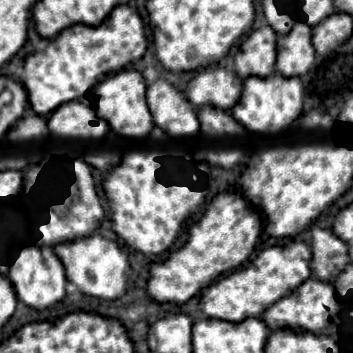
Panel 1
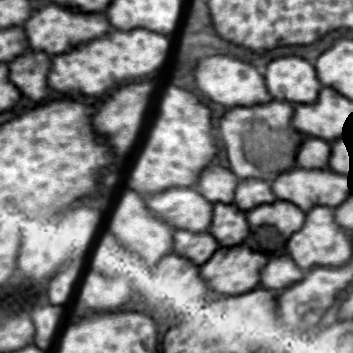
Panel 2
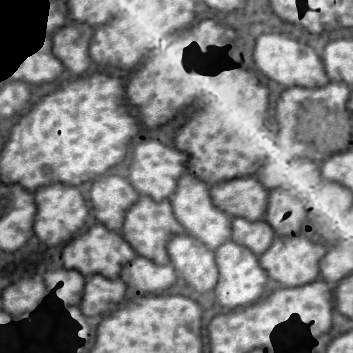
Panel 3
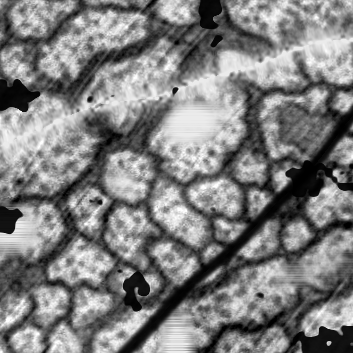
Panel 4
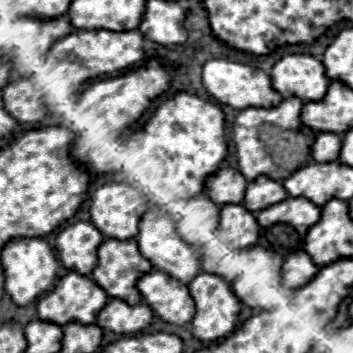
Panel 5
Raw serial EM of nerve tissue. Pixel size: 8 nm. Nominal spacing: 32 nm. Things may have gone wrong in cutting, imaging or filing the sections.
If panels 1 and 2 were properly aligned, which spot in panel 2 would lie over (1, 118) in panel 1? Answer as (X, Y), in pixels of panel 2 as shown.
(309, 291)

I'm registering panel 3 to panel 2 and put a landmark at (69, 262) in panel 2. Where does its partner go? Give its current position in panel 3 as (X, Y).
(85, 229)

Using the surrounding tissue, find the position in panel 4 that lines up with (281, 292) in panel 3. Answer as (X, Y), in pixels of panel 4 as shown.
(247, 267)

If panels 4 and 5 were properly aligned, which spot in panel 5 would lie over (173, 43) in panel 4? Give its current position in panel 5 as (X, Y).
(163, 60)

